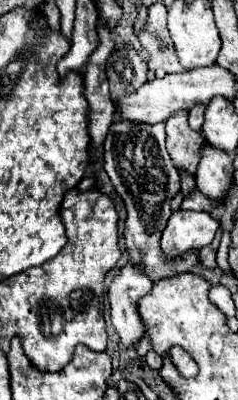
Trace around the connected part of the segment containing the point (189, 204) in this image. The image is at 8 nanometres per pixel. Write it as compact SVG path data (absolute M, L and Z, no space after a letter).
M195 189L189 197L185 197L181 204L182 210L193 210L193 211L206 211L211 212L217 207L219 203L215 203L215 201L211 201L211 199L205 199L205 195L199 191L199 189Z

